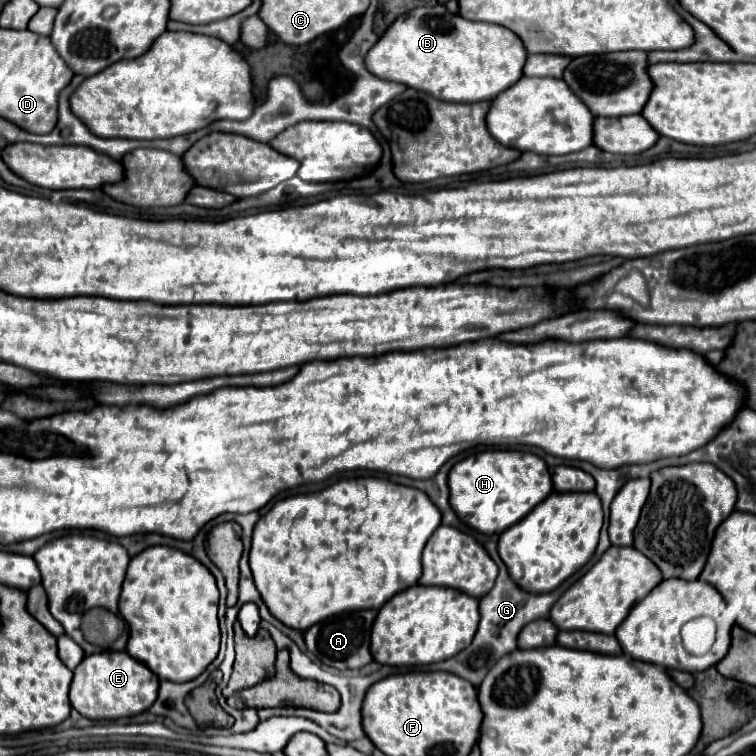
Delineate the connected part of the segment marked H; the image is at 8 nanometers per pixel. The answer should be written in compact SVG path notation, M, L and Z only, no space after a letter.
M480 451L458 461L450 475L450 505L472 529L494 535L526 517L540 501L552 493L552 479L546 463L534 453L522 451Z

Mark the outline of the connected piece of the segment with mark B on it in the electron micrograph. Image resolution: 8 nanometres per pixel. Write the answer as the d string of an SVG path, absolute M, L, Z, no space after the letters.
M444 5L434 7L416 7L404 15L400 15L388 31L376 41L376 45L368 51L364 63L368 71L384 81L402 83L412 89L420 89L440 101L452 103L476 103L476 101L492 101L500 91L510 87L522 77L522 65L526 59L524 45L514 37L512 31L492 25L492 23L474 23L456 13L450 13Z

